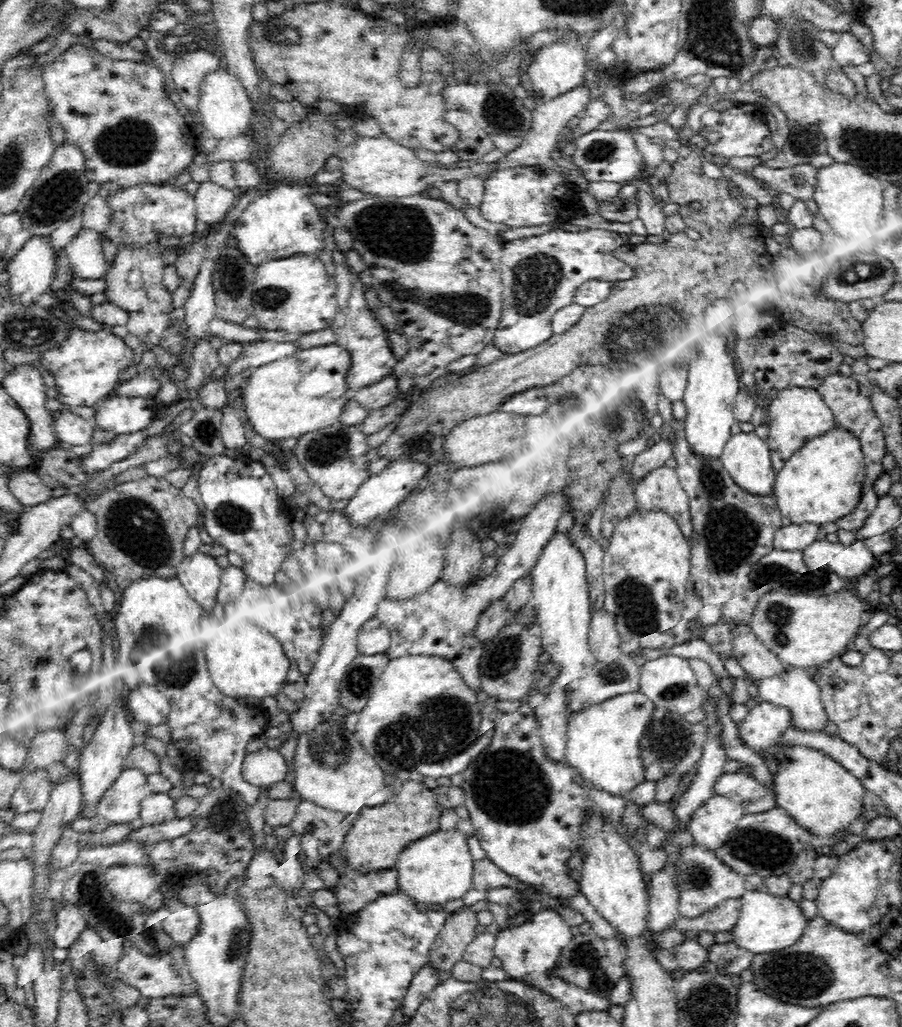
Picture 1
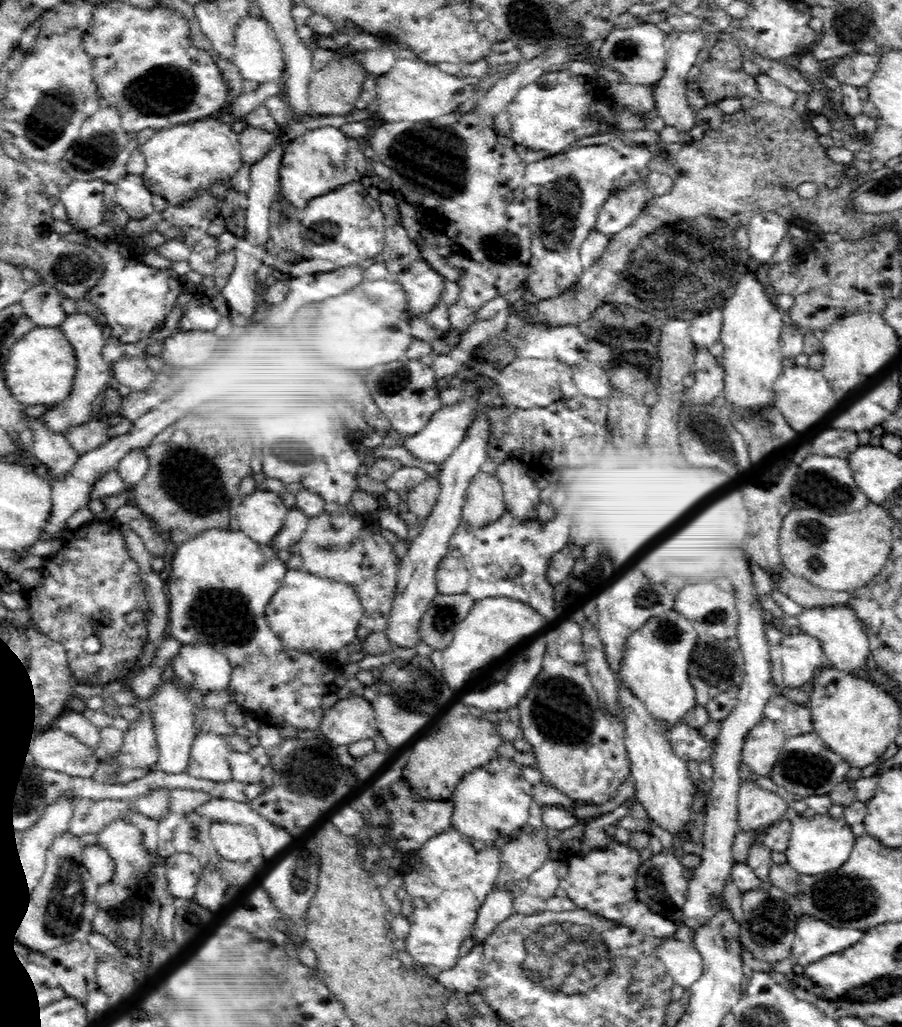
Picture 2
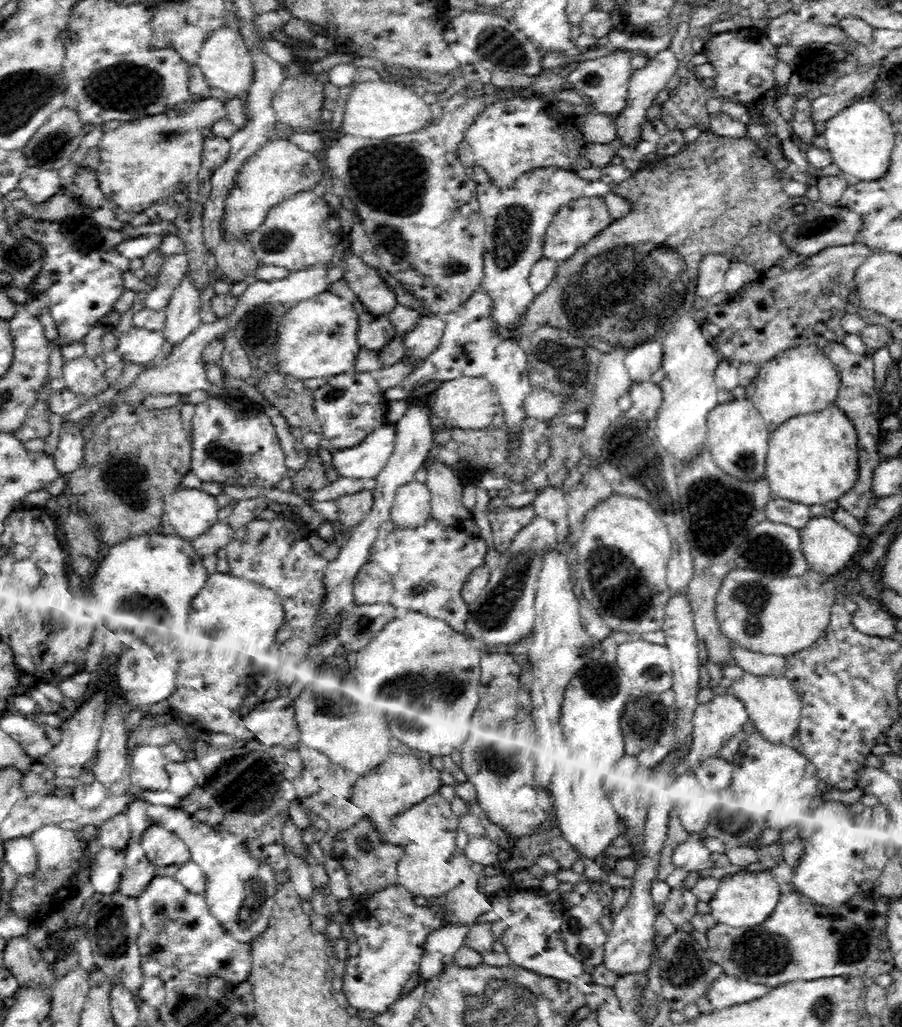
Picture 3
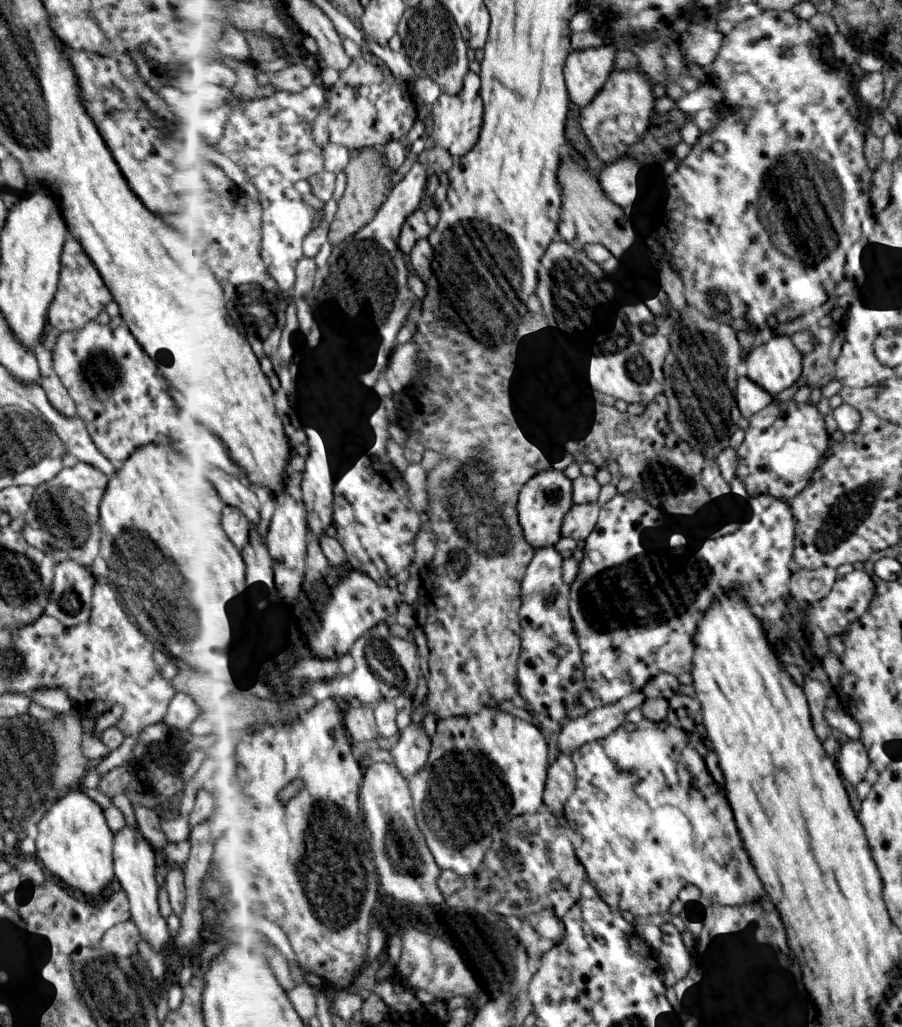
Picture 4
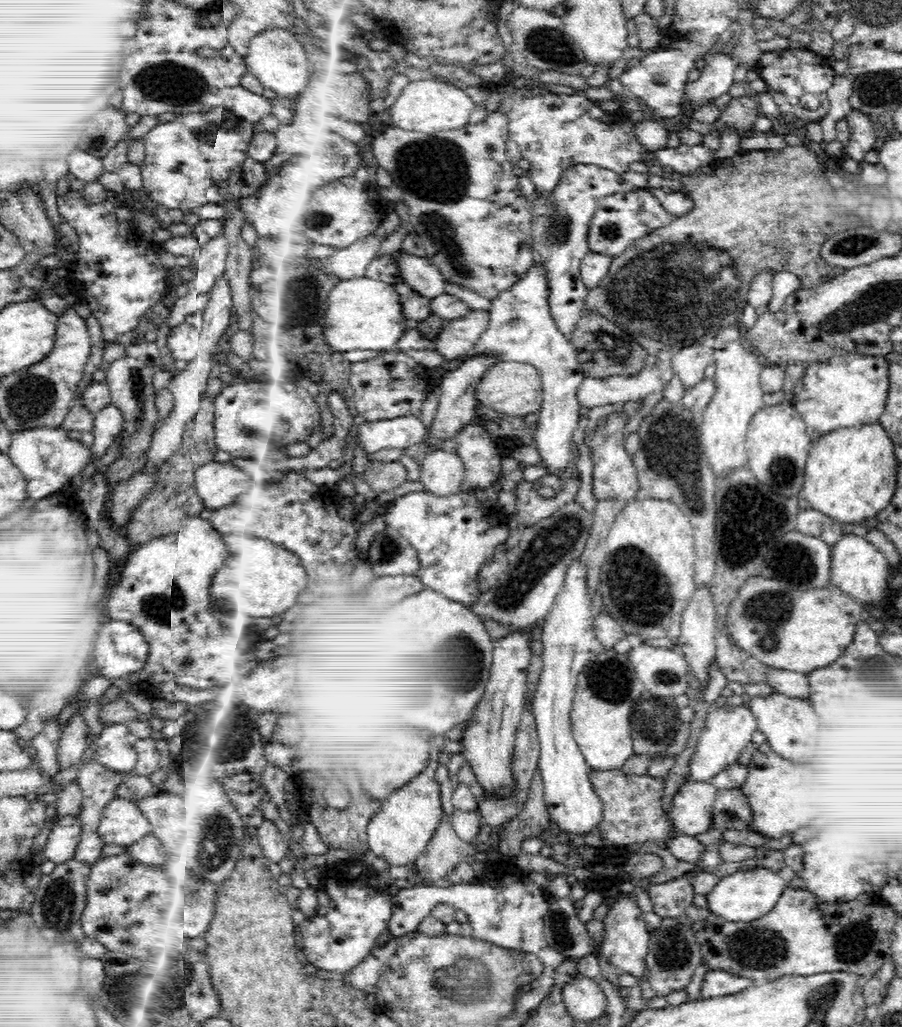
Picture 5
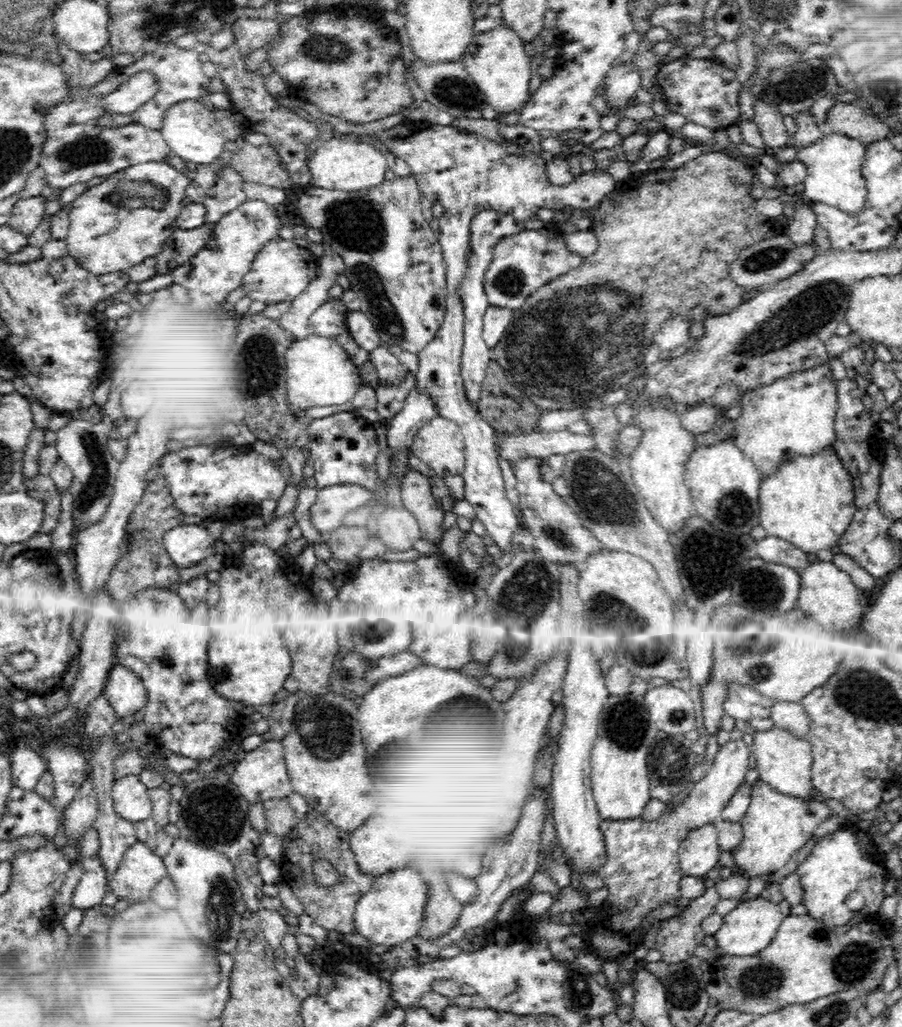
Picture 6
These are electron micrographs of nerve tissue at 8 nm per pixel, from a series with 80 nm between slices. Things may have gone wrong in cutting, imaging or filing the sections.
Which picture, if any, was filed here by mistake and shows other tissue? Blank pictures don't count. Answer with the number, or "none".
4

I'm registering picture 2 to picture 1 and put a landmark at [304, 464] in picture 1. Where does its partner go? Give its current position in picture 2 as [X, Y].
[371, 397]

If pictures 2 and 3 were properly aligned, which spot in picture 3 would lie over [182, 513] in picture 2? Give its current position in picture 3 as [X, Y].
[112, 509]

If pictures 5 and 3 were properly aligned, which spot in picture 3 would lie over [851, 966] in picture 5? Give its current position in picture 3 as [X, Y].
[854, 967]

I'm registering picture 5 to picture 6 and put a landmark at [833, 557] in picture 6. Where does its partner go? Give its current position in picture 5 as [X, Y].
[869, 537]

